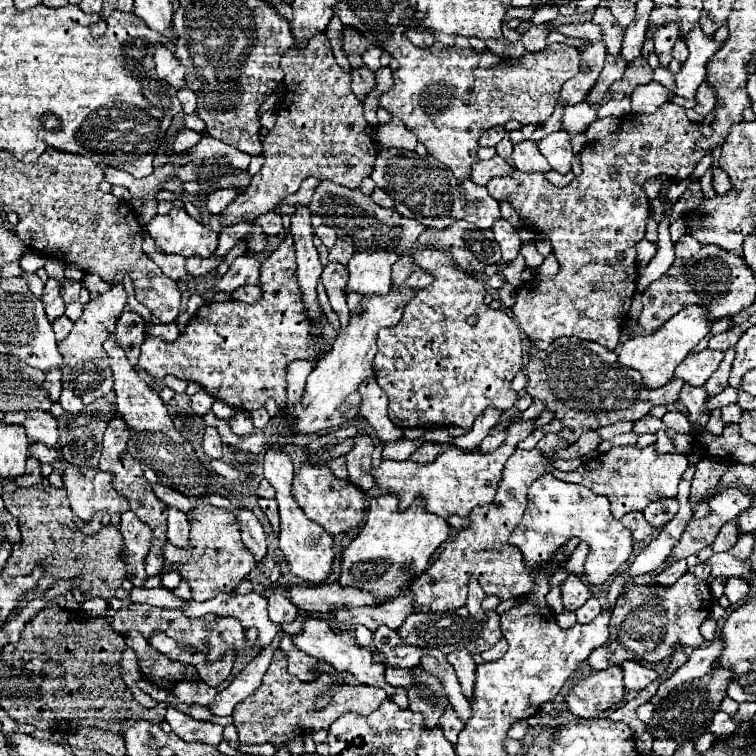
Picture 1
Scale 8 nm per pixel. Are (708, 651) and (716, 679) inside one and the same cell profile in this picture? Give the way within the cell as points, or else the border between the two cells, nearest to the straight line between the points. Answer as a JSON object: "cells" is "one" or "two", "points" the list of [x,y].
{"cells":"two","points":[[654,701],[663,699],[669,692],[672,692],[679,686],[704,678],[714,667]]}

